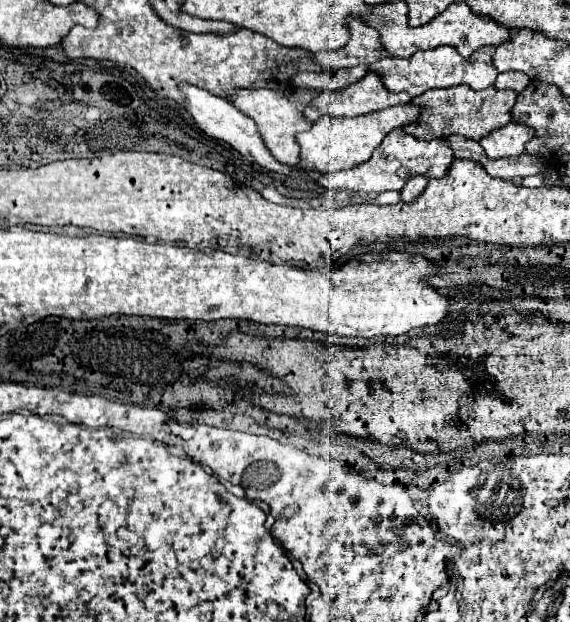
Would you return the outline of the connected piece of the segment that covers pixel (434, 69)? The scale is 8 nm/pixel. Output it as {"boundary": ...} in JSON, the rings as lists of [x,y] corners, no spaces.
{"boundary":[[[440,46],[440,48],[432,48],[432,50],[424,50],[418,52],[410,58],[382,58],[376,64],[370,66],[370,70],[380,72],[382,82],[388,90],[392,92],[408,92],[412,98],[424,94],[430,88],[450,88],[450,86],[458,86],[458,84],[468,84],[474,90],[482,90],[494,84],[498,72],[492,66],[492,54],[494,54],[494,46],[482,46],[478,48],[470,58],[462,58],[454,48],[450,46]]]}

